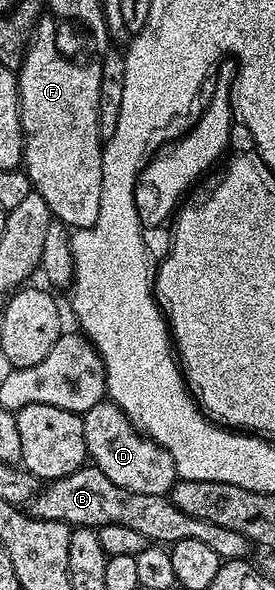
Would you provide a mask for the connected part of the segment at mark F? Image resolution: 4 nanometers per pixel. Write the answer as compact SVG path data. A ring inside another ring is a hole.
M42 19L29 42L29 49L17 73L17 102L21 130L25 136L23 168L33 182L36 192L43 195L50 214L70 230L90 229L99 219L99 191L103 191L101 151L103 138L99 127L99 79L101 70L96 64L80 65L72 56L61 52L58 22Z

